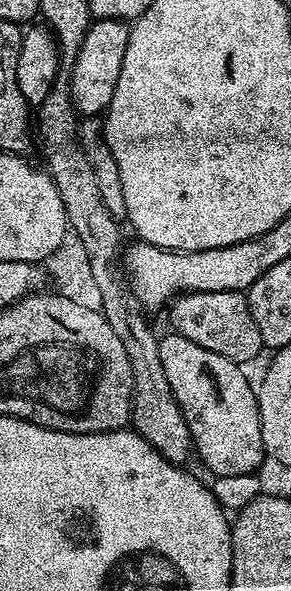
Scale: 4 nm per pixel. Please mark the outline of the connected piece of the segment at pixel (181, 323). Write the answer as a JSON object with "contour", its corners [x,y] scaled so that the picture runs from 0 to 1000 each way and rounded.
{"contour":[[[835,492],[615,497],[581,513],[581,525],[581,557],[595,563],[660,575],[660,582],[687,582],[687,589],[715,589],[715,596],[742,596],[742,602],[770,602],[801,613],[849,616],[845,613],[866,611],[887,597],[904,597],[893,555],[880,555],[880,541],[866,541],[859,506]]]}

